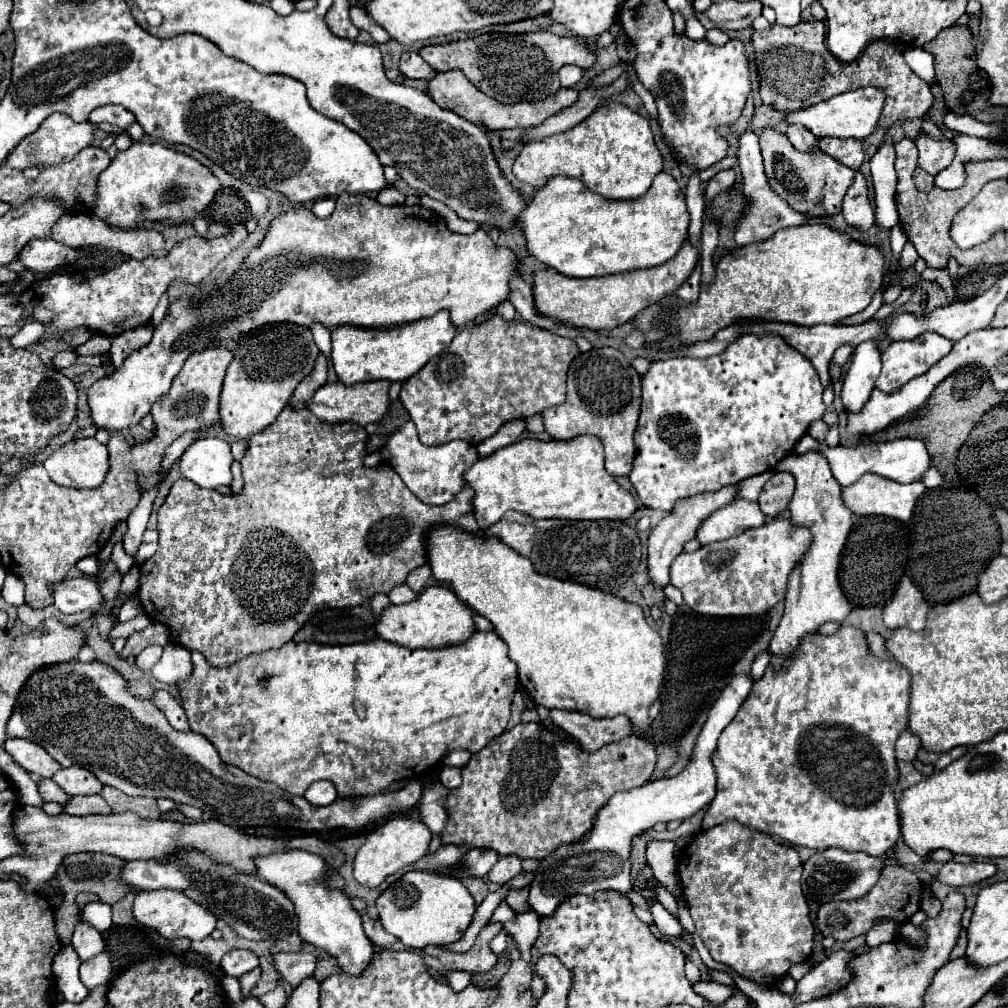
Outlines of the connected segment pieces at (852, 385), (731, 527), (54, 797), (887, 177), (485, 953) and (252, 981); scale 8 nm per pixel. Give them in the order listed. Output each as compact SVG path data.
M868 339L854 349L854 357L842 385L842 405L848 413L858 413L874 389L874 381L882 367L878 345L878 339Z
M734 499L732 503L710 513L696 529L696 539L702 545L710 545L714 541L722 541L734 535L740 535L748 527L762 527L764 513L756 501Z
M42 779L42 781L38 783L38 789L40 789L40 793L42 793L42 797L44 797L46 801L54 801L54 803L66 805L66 803L72 799L72 795L66 795L52 779Z
M886 143L870 161L874 179L874 201L876 201L876 225L880 229L892 229L898 225L896 211L896 169L894 169L894 147Z
M488 923L480 931L474 947L468 953L448 953L442 947L432 947L432 945L426 947L424 953L440 957L444 967L452 969L452 971L468 971L472 975L474 973L484 973L484 971L492 969L498 961L498 957L490 951L490 941L496 933L500 933L500 929L502 929L500 923Z
M254 969L254 971L250 971L250 973L246 973L246 975L242 975L240 977L240 985L242 985L242 997L252 997L252 989L256 987L256 983L258 983L258 979L260 979L260 969Z

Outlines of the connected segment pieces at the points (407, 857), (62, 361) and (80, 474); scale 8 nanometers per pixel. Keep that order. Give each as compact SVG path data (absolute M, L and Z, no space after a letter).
M392 817L384 825L376 827L366 835L364 845L358 847L354 857L354 879L364 887L378 887L388 875L402 867L408 867L426 855L430 843L430 829L420 823L420 819Z
M60 351L60 353L56 353L54 357L52 357L52 363L54 363L54 367L56 369L64 369L64 367L70 367L70 365L74 365L76 363L76 353L74 351Z
M94 437L72 439L44 461L50 479L68 487L98 487L108 473L106 445Z

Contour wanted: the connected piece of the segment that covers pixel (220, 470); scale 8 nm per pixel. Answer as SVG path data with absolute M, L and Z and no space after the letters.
M218 437L198 439L182 455L180 471L182 477L194 481L204 489L218 489L222 485L232 485L232 465L234 457L230 445Z

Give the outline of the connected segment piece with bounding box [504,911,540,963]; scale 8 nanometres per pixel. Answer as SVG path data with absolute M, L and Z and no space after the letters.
M526 911L522 915L516 915L516 921L510 921L504 925L508 929L508 933L518 941L518 949L522 953L522 959L530 963L532 961L532 945L538 937L538 927L540 927L540 919L532 913L532 911Z

